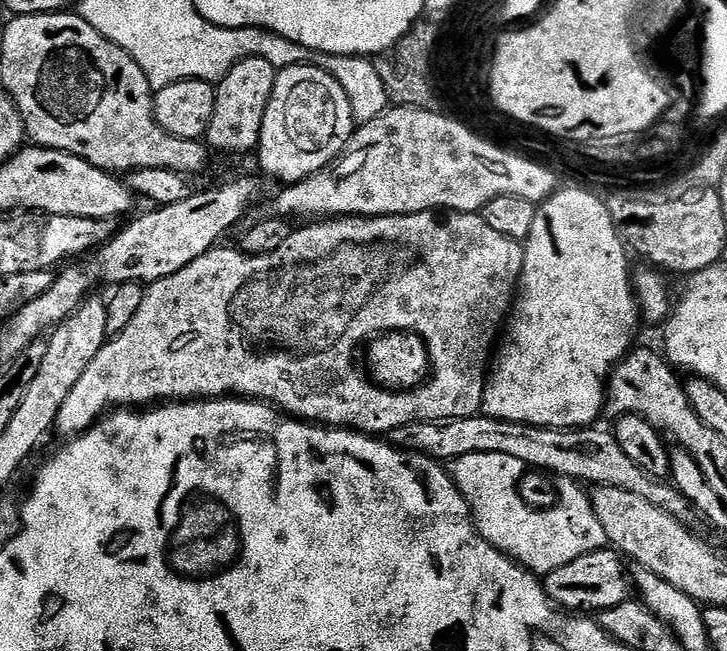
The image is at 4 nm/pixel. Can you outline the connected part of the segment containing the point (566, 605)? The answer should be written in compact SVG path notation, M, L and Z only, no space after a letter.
M608 546L599 548L597 552L582 554L582 558L574 558L574 562L566 562L566 566L558 566L558 570L543 577L544 593L561 610L572 614L599 614L629 599L630 572L623 563L621 553Z

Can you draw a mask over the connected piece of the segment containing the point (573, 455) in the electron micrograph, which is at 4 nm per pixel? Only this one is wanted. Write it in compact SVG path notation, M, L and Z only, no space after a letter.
M481 414L442 422L410 422L410 426L398 426L398 430L391 432L390 442L405 452L423 452L432 460L441 462L451 462L466 454L507 454L509 458L518 458L529 469L544 474L557 472L560 476L569 476L572 482L585 480L588 486L618 486L618 490L626 490L626 494L639 494L646 498L646 502L654 502L658 510L666 510L666 514L686 525L695 525L695 520L698 520L696 509L675 484L647 476L641 468L634 466L634 462L626 458L622 446L618 446L615 435L611 431L603 432L600 426L539 428Z

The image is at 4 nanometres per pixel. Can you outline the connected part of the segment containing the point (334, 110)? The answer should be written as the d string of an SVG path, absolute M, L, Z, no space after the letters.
M295 64L289 68L281 68L276 73L274 94L270 94L270 102L266 106L266 118L262 118L260 131L260 168L268 176L281 180L281 185L287 186L294 182L302 182L302 178L310 178L310 174L318 174L322 166L331 162L344 149L344 143L352 137L358 125L350 98L326 70L317 68L314 64Z

